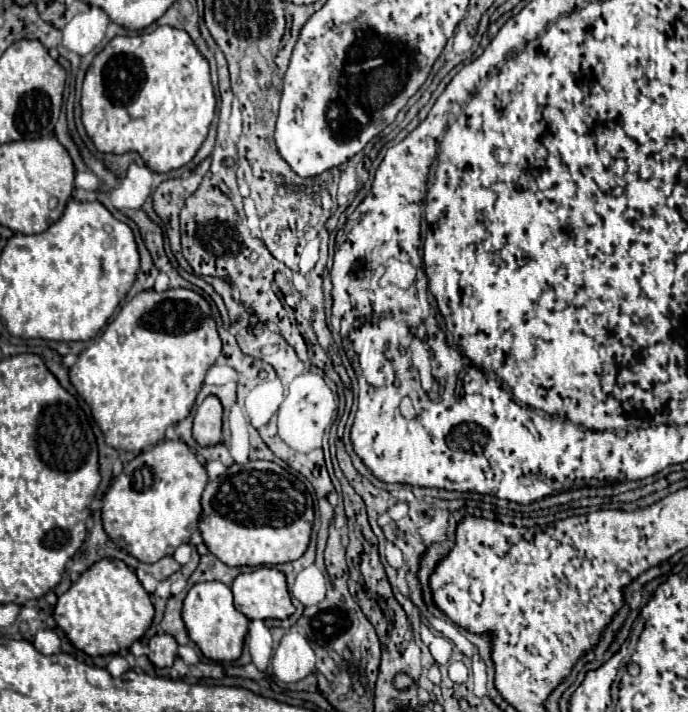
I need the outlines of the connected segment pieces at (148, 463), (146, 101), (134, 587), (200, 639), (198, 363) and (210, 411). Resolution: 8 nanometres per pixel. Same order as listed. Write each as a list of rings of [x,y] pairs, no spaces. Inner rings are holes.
[[[163,441],[149,451],[137,455],[125,465],[123,473],[115,479],[109,493],[103,497],[103,529],[111,541],[123,543],[125,551],[139,559],[141,563],[155,563],[165,555],[171,555],[179,545],[187,543],[197,531],[197,521],[201,513],[201,493],[207,485],[205,467],[197,461],[191,449],[181,441]]]
[[[163,25],[153,33],[115,37],[95,57],[83,81],[81,121],[89,139],[101,153],[123,155],[135,151],[151,171],[169,173],[187,165],[195,157],[215,117],[215,105],[217,99],[211,85],[209,63],[195,49],[191,37],[185,31]]]
[[[101,559],[81,573],[69,591],[59,597],[53,619],[71,645],[89,657],[117,655],[127,651],[131,643],[149,629],[153,621],[153,603],[133,569],[119,559]]]
[[[209,581],[193,585],[183,601],[183,621],[191,641],[201,649],[205,657],[213,661],[235,661],[241,657],[249,619],[233,607],[231,589],[225,583]]]
[[[167,289],[165,293],[157,293],[157,291],[141,291],[137,293],[131,301],[127,301],[121,311],[117,313],[117,317],[107,325],[107,329],[103,331],[103,335],[93,343],[89,345],[77,359],[77,363],[69,369],[69,379],[73,383],[73,387],[77,389],[77,393],[83,397],[83,401],[91,407],[91,415],[95,419],[95,423],[99,425],[99,429],[103,431],[105,435],[105,443],[113,449],[123,449],[123,451],[143,451],[145,447],[149,445],[155,445],[159,443],[163,437],[165,437],[165,429],[169,425],[175,425],[179,421],[183,421],[189,413],[191,413],[191,407],[195,403],[195,397],[197,393],[201,391],[201,385],[203,385],[203,379],[205,379],[205,373],[207,369],[217,361],[217,357],[221,355],[221,339],[217,335],[217,327],[215,327],[215,321],[211,317],[211,307],[209,303],[195,291],[191,289]]]
[[[209,395],[195,413],[193,419],[193,439],[201,445],[201,447],[211,447],[221,443],[221,403],[217,397]]]

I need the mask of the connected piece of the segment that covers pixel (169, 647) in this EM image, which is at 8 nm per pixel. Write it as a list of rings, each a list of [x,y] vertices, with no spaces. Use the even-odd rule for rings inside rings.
[[[163,633],[163,635],[155,635],[151,641],[149,641],[149,661],[155,665],[155,667],[171,667],[175,657],[177,657],[177,641]]]

